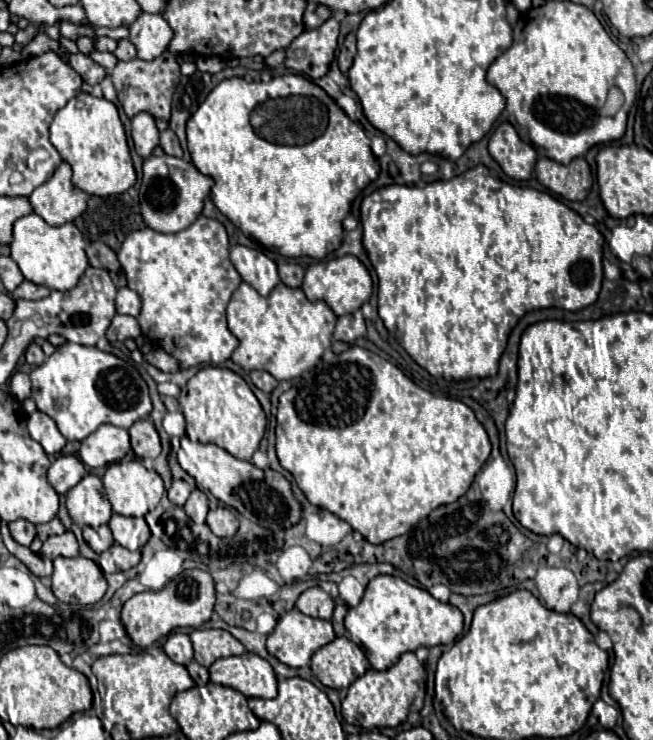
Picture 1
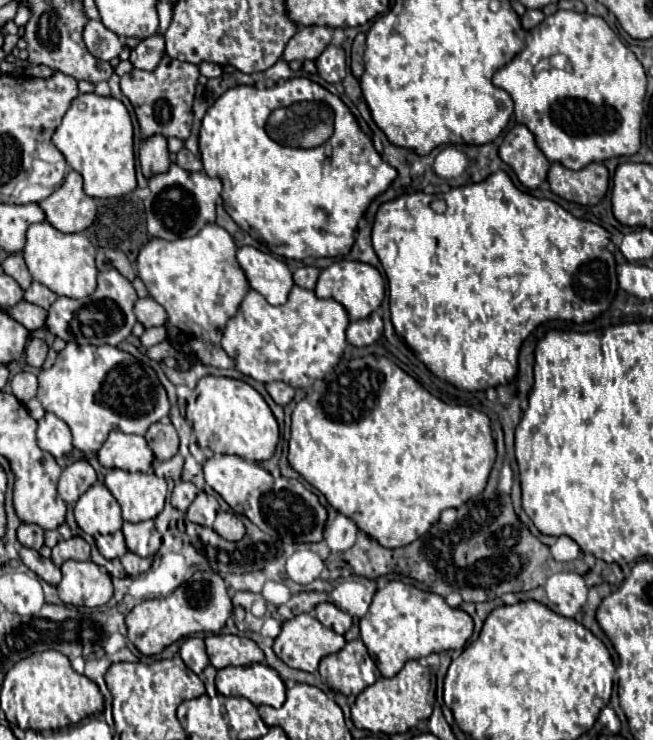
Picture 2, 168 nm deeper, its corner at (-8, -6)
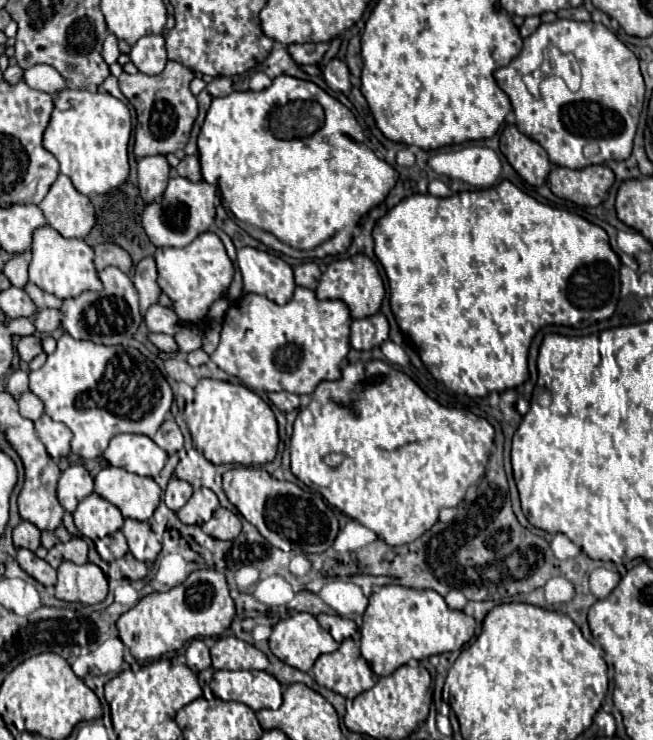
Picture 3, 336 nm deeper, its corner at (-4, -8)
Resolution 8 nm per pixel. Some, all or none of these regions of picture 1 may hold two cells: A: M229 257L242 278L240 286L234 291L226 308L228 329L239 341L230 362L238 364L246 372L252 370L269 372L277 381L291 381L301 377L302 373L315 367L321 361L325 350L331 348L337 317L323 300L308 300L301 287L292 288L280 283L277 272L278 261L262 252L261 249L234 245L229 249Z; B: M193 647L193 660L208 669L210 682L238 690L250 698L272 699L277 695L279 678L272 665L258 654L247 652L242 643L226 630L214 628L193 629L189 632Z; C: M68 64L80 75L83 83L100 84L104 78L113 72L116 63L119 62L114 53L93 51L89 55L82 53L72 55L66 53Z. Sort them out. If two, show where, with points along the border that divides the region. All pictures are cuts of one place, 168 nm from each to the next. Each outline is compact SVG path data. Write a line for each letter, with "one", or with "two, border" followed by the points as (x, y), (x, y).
A: two, border (242, 281), (249, 283), (261, 295), (266, 295), (279, 283)
B: two, border (245, 652), (218, 657), (207, 668)
C: two, border (89, 54), (98, 63), (108, 73)

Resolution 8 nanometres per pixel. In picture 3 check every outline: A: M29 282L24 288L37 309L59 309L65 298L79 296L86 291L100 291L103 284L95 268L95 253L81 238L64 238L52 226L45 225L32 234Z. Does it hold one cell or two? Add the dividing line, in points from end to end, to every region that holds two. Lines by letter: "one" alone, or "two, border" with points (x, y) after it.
A: two, border (29, 281), (35, 283), (43, 291), (56, 295), (62, 300)

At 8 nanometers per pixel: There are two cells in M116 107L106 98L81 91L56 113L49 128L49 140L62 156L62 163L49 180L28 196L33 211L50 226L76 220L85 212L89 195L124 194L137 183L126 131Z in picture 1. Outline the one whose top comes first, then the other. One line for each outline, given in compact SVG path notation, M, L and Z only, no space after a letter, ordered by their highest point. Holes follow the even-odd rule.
M81 91L56 113L49 128L49 140L71 166L72 183L91 196L124 194L137 183L126 131L118 110L106 98Z
M62 161L51 178L28 196L33 211L50 226L73 222L86 210L89 195L72 183L72 174L71 166Z

